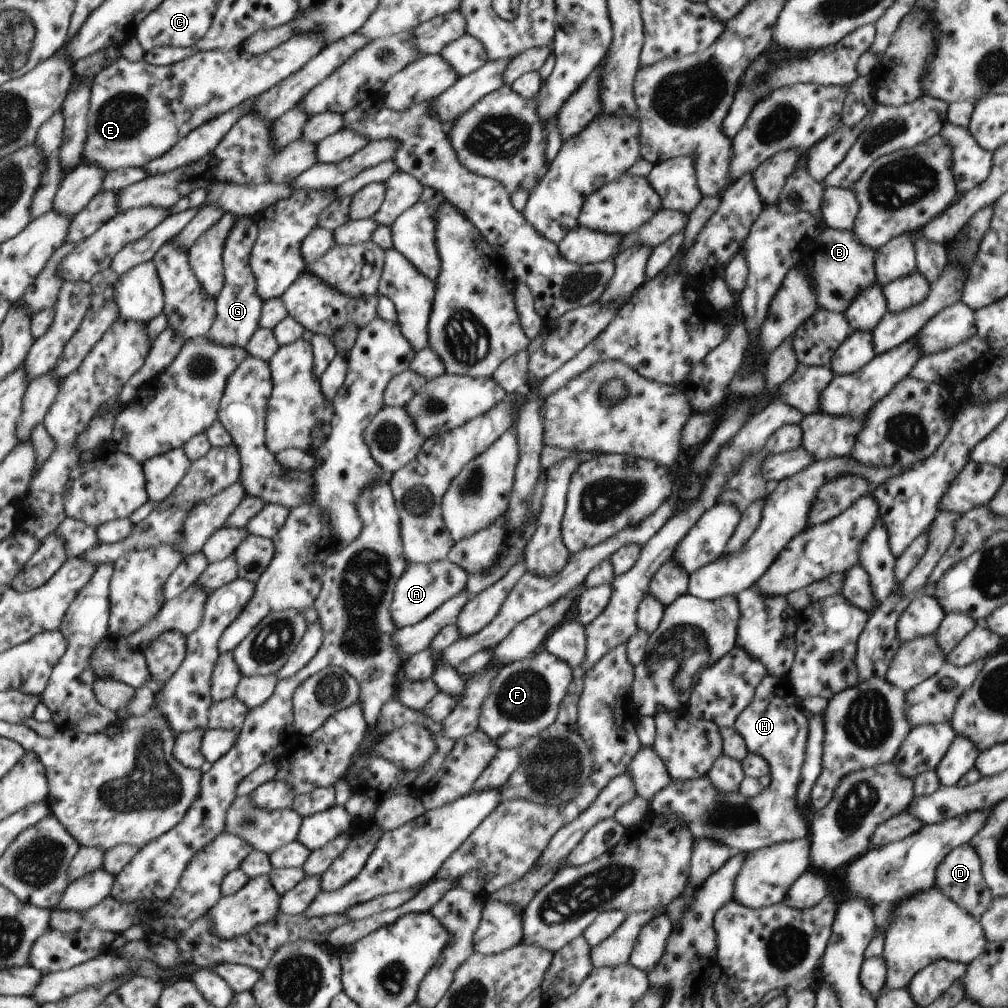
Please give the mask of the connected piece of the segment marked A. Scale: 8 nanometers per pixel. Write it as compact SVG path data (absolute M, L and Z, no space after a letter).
M448 558L431 563L408 564L396 583L391 602L391 615L397 628L415 625L430 616L441 604L465 589L467 575L466 569Z

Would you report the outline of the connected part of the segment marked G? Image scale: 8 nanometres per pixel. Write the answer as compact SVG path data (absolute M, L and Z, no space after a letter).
M239 217L227 236L223 248L225 281L215 298L217 315L206 336L218 344L244 347L258 330L263 300L257 291L255 274L250 266L250 253L257 239L257 223L248 217Z

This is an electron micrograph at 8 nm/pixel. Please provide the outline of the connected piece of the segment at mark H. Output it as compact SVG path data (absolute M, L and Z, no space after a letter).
M770 673L761 680L756 689L752 702L738 715L734 728L743 736L744 742L751 751L766 755L771 760L771 781L755 797L745 797L742 793L719 793L710 782L708 776L687 780L683 783L672 781L667 787L658 791L650 800L649 808L651 815L678 815L692 832L693 837L708 837L717 843L728 845L735 853L749 853L771 844L806 838L808 836L808 822L806 817L799 811L797 805L797 793L801 779L801 768L805 761L807 740L809 737L809 719L800 710L803 709L802 700L799 699L791 678L788 674L774 676Z

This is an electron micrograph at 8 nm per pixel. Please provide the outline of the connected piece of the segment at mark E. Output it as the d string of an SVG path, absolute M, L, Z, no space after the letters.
M308 31L296 33L276 48L257 55L240 47L202 51L170 66L153 65L148 60L130 62L125 57L120 58L100 72L90 84L89 129L83 160L102 167L108 173L128 167L145 167L151 160L168 152L195 128L228 112L250 97L258 97L298 72L323 49L324 44L325 40L316 31Z

